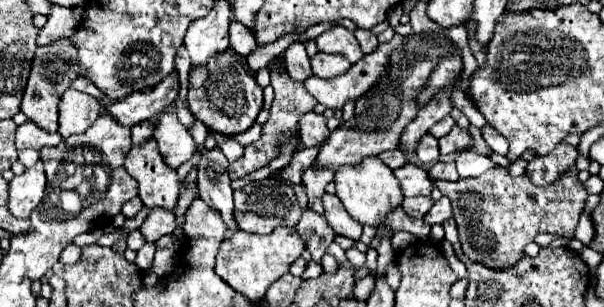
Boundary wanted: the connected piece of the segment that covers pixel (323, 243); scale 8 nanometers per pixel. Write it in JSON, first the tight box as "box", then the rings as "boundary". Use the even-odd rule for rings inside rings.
{"box":[298,207,334,263],"boundary":[[[310,207],[302,213],[300,217],[300,223],[298,223],[298,233],[300,237],[306,241],[306,249],[310,251],[312,259],[316,263],[322,261],[328,245],[334,241],[334,235],[332,233],[332,227],[326,223],[326,219],[322,215],[316,215]]]}

